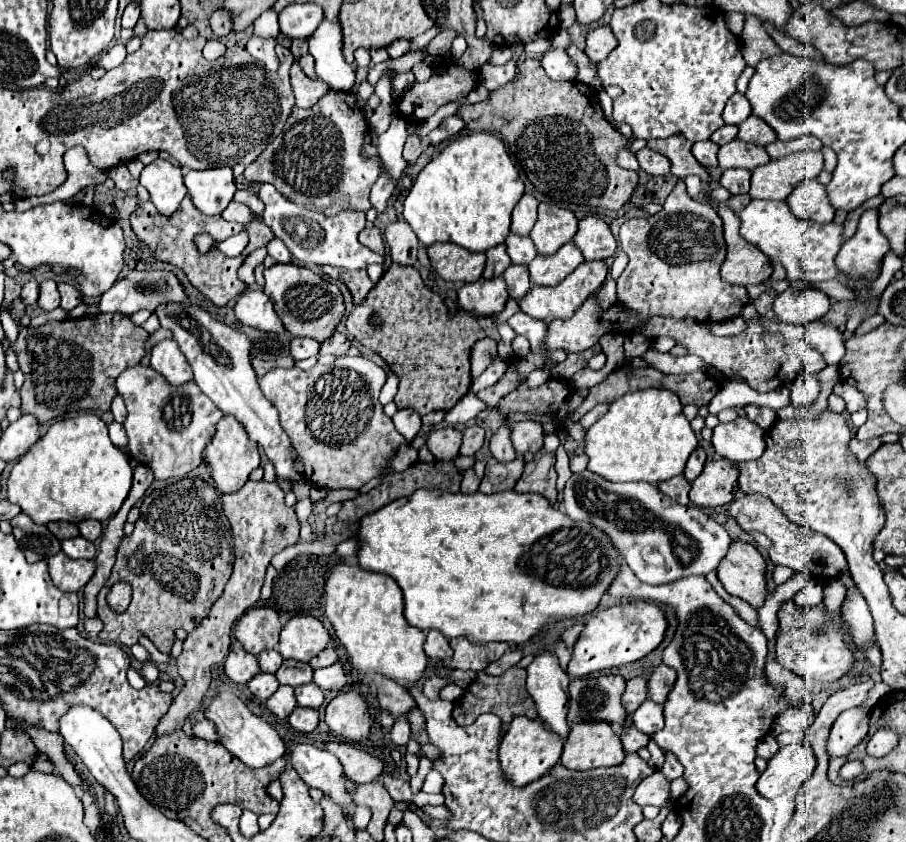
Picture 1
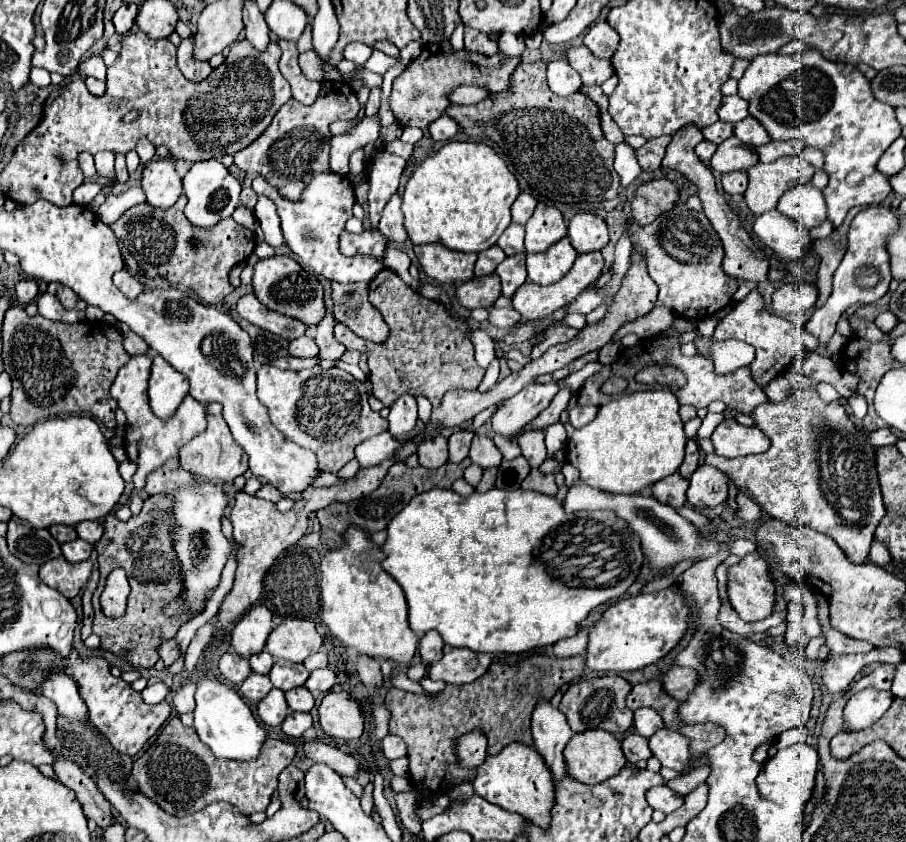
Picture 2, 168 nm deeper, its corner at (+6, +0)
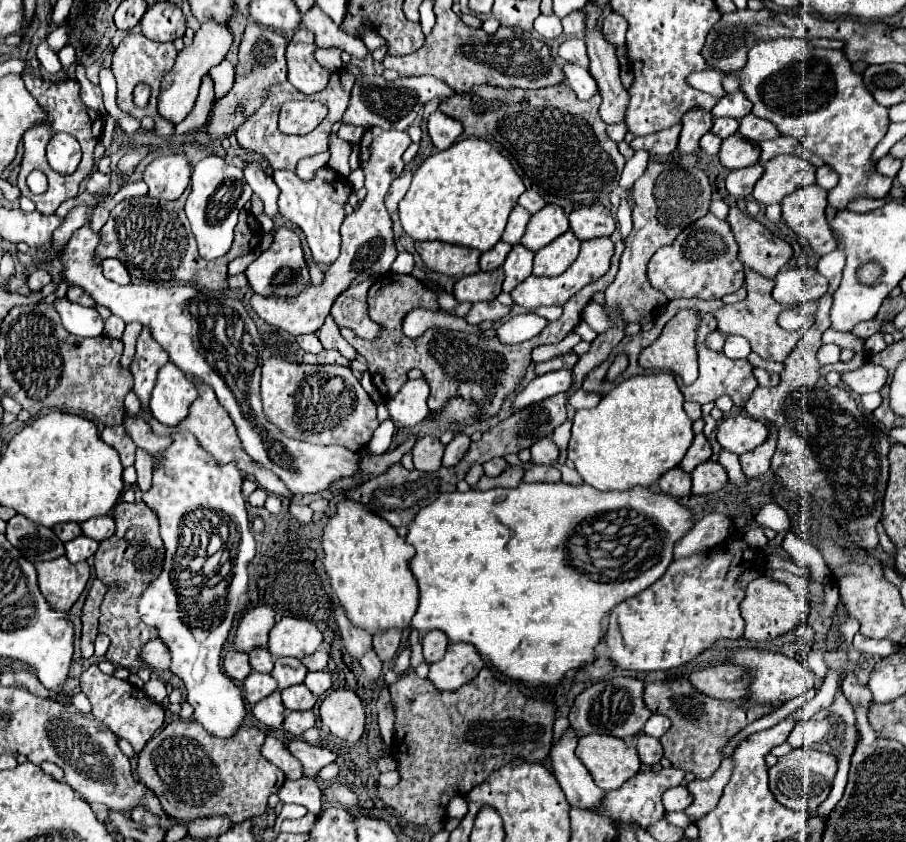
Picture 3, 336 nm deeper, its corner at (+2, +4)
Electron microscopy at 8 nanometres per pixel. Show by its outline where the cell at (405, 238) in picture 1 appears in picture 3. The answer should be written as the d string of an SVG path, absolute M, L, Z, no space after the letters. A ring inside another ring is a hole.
M404 171L404 173L392 183L392 187L390 187L388 195L386 195L386 201L384 201L388 213L396 213L396 211L398 211L398 203L400 203L400 199L406 195L406 191L408 191L408 187L410 187L410 181L412 181L412 173L410 173L410 171Z

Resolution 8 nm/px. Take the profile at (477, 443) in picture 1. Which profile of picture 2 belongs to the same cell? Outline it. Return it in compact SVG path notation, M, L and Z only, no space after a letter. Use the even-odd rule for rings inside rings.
M456 431L448 437L448 461L452 463L460 463L462 459L468 457L468 451L470 451L470 441L472 441L474 433L468 433L468 431Z

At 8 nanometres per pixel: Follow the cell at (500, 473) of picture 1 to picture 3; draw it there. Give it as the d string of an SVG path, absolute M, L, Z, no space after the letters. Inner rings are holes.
M496 457L496 459L490 459L490 461L484 463L484 471L486 471L488 477L498 477L498 475L504 471L506 465L508 465L508 463L506 463L502 457Z

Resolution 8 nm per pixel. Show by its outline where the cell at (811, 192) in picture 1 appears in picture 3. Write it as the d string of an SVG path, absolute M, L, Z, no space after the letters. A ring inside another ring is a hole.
M806 185L782 199L782 217L786 225L806 237L818 255L826 255L836 247L824 209L826 191L818 185Z

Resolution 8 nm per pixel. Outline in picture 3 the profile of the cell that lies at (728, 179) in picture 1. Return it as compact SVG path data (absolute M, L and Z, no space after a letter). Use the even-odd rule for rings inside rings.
M756 163L756 165L750 165L746 169L736 169L736 171L730 171L730 175L726 177L726 189L732 197L748 197L752 193L752 187L754 183L762 177L764 169Z

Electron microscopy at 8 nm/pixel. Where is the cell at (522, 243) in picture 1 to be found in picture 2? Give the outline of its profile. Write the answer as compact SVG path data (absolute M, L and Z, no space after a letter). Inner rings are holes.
M510 223L510 225L506 227L506 231L500 235L498 247L500 247L506 255L522 253L522 251L524 251L524 227L518 225L518 223Z

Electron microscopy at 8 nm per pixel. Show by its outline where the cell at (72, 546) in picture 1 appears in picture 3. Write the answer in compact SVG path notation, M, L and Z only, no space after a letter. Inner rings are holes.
M80 535L66 543L66 557L70 559L70 563L88 561L96 553L96 549L98 549L98 541L88 539L86 535Z

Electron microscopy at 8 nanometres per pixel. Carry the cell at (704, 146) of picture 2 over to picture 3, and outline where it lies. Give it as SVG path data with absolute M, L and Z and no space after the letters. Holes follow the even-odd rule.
M706 133L706 135L700 139L700 149L702 149L704 153L708 153L708 155L718 155L720 143L722 143L722 139L720 139L718 135Z

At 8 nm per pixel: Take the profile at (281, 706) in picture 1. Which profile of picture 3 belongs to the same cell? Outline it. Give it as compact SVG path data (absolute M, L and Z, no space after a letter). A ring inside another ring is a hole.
M274 691L272 695L268 695L266 699L262 699L260 703L254 705L252 715L266 727L270 729L278 729L286 717L286 707L282 703L280 691Z

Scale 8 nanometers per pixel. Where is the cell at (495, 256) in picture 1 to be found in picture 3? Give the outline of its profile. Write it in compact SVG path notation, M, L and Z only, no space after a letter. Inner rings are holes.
M500 241L490 251L482 253L480 255L480 271L494 271L494 269L498 269L504 263L504 259L506 259L506 255L508 255L510 249L512 249L510 243Z

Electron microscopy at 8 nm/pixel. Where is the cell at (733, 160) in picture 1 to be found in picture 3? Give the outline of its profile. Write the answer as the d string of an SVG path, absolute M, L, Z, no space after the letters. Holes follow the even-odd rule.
M736 133L734 137L726 137L722 141L720 147L720 163L726 169L742 169L742 167L750 167L754 163L758 163L760 157L760 147L748 139L744 139L740 133Z

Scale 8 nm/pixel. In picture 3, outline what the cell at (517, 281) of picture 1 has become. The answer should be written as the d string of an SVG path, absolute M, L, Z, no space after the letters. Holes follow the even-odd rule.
M514 245L512 251L508 253L506 261L504 261L504 291L510 293L516 285L520 285L526 277L530 277L532 273L532 257L534 253L530 249L526 249L524 245Z

